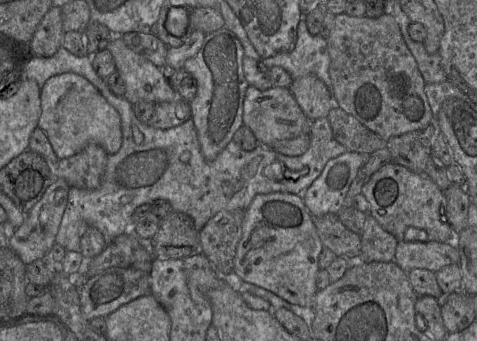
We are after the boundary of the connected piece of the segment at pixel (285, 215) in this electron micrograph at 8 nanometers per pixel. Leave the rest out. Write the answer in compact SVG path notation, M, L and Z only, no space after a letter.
M258 194L245 210L242 236L234 257L233 279L273 292L303 309L312 309L318 291L316 278L324 246L301 195Z

